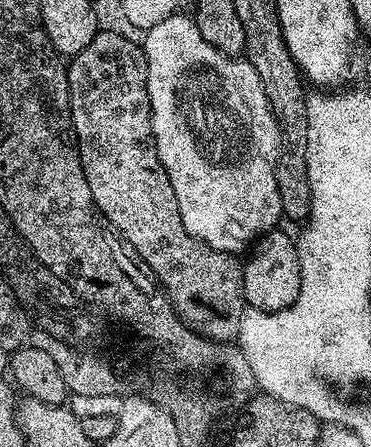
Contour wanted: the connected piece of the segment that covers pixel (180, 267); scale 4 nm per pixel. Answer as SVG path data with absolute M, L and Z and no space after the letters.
M99 30L90 45L71 56L66 68L66 96L70 99L72 110L72 133L96 208L108 218L108 222L122 236L123 242L135 252L139 262L147 268L151 278L171 301L182 322L216 343L239 340L242 317L246 310L244 265L233 252L219 251L198 241L198 237L186 233L186 225L182 225L182 213L178 209L178 197L174 197L174 185L170 185L170 177L166 177L166 169L156 152L156 138L152 136L148 66L143 46L128 41L118 33Z

